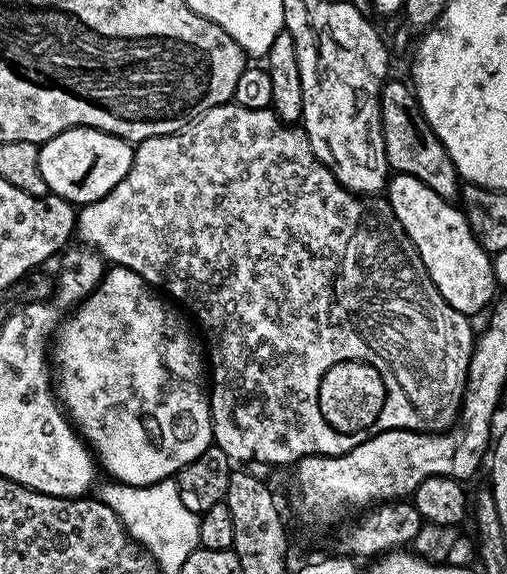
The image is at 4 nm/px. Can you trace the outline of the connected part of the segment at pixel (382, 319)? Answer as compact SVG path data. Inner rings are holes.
M230 101L230 102L225 102L225 103L224 103L224 105L223 105L223 106L215 106L215 107L214 107L214 108L210 108L210 112L206 112L206 113L205 113L205 114L204 114L204 115L203 115L203 116L202 116L202 117L201 117L201 118L198 118L198 119L196 119L196 121L194 121L194 122L191 122L191 123L190 123L190 125L189 125L189 126L186 126L186 127L184 127L184 129L183 129L183 130L181 130L181 131L180 131L180 133L179 133L179 134L163 134L163 135L162 135L162 136L154 136L154 137L153 137L153 138L147 138L147 139L146 139L146 140L142 140L142 141L141 141L141 142L138 142L138 143L135 143L135 146L134 146L134 153L133 153L133 155L132 155L132 167L131 167L131 168L130 168L130 172L126 172L126 176L122 176L122 180L118 180L118 184L117 184L117 185L116 185L116 187L115 187L115 188L113 188L113 189L112 189L112 190L111 190L111 191L110 191L110 192L106 192L106 196L102 196L102 200L94 200L94 201L93 201L93 202L87 202L87 203L86 203L86 204L85 204L85 205L84 205L84 206L82 206L82 207L79 207L79 210L78 210L78 213L77 213L77 215L76 215L76 229L75 229L75 231L74 231L74 234L75 234L75 237L76 237L76 238L77 238L77 239L78 239L78 238L79 238L79 237L80 237L80 238L81 238L81 240L82 240L82 241L84 241L84 242L81 242L81 243L83 243L83 245L84 245L84 246L85 246L85 247L88 247L88 248L91 248L91 249L93 249L93 250L95 250L95 251L96 251L96 253L97 253L97 254L99 254L99 255L100 255L100 257L101 257L101 258L103 258L103 259L105 259L105 260L107 260L107 261L108 261L108 262L109 262L109 263L112 263L112 264L115 264L115 265L117 265L117 266L125 266L125 267L126 267L126 268L130 268L130 269L131 269L131 270L133 270L133 271L134 271L134 272L138 272L138 276L142 276L142 277L143 277L143 278L145 278L145 280L147 280L147 281L148 281L148 283L150 283L150 284L151 284L151 285L152 285L152 286L155 286L155 287L157 287L157 288L163 288L163 289L164 289L164 290L165 290L165 291L167 291L167 293L168 293L168 294L169 294L169 295L171 295L171 297L172 297L172 298L173 298L173 299L175 299L175 298L174 298L174 297L176 297L176 298L177 298L177 300L178 300L178 301L180 301L180 302L185 302L185 304L186 304L186 305L188 305L188 306L189 306L189 308L190 308L190 309L192 309L192 314L193 314L193 315L192 315L192 314L191 314L191 317L192 317L192 318L193 318L193 319L195 319L195 318L194 318L194 317L196 317L196 318L197 318L197 320L198 320L198 321L200 321L200 322L201 322L201 324L202 324L202 325L204 325L204 334L205 334L205 335L204 335L204 334L203 334L203 337L204 337L204 338L205 338L205 339L206 339L206 358L207 358L207 361L208 361L208 362L209 362L209 363L210 363L210 401L211 401L211 403L212 403L212 440L213 440L213 443L214 443L214 444L215 444L215 446L217 446L217 447L218 447L218 448L222 448L222 452L226 452L226 456L227 456L227 457L228 457L228 458L230 458L230 459L232 459L232 461L233 461L233 463L236 463L236 464L252 464L252 463L248 463L248 462L269 462L269 464L270 464L270 465L272 465L272 466L284 466L284 465L286 465L286 464L287 464L287 462L289 462L289 464L295 464L295 463L297 463L297 462L299 462L299 461L300 461L300 459L301 459L301 458L306 458L306 457L308 457L308 455L309 455L309 454L322 454L322 455L325 455L325 456L331 456L331 455L333 455L333 454L345 454L345 453L346 453L346 452L350 452L350 451L351 451L351 450L352 450L352 449L353 449L353 448L354 448L354 447L356 447L356 446L357 446L357 445L358 445L358 444L362 444L362 443L363 443L363 442L365 442L365 441L366 441L366 440L370 440L370 439L371 439L371 438L373 438L373 437L374 437L374 436L378 436L378 435L379 435L379 434L381 434L381 433L382 433L382 432L386 432L386 431L387 431L387 430L418 430L418 431L423 431L423 430L424 430L424 429L425 429L425 427L427 427L427 426L424 426L424 425L426 425L426 424L427 424L427 422L432 422L432 421L434 421L434 420L435 420L435 418L436 418L436 417L438 417L438 416L439 416L439 414L440 414L440 413L442 413L442 412L443 412L443 410L444 410L444 409L446 409L446 408L447 408L447 406L448 406L448 405L450 405L450 404L451 404L451 402L452 402L452 401L454 401L454 402L453 402L453 403L455 403L455 402L456 402L456 401L457 401L457 399L459 399L459 398L460 398L460 397L461 397L461 394L462 394L462 391L463 391L463 388L464 388L464 384L465 384L465 382L467 382L467 380L468 380L468 365L469 365L469 364L470 364L470 356L471 356L471 355L472 355L472 347L473 347L473 345L474 345L474 330L473 330L473 334L472 334L472 326L471 326L471 324L470 324L470 323L468 323L468 322L471 322L471 321L470 321L470 318L469 318L469 315L466 315L466 314L463 314L463 313L462 313L462 312L458 312L458 311L457 311L457 310L455 310L455 309L454 309L454 308L450 308L450 304L446 304L446 303L445 303L445 302L444 302L444 301L443 301L443 300L442 300L442 296L441 296L441 295L440 295L440 293L439 293L439 292L438 292L438 288L434 288L434 284L433 284L433 283L432 283L432 281L431 281L431 280L430 280L430 276L429 276L429 275L428 275L428 273L427 273L427 272L426 272L426 268L425 268L425 267L424 267L424 265L423 265L423 264L422 264L422 260L421 260L421 259L420 259L420 257L419 257L419 256L418 256L418 252L417 252L417 251L416 251L416 249L415 249L415 248L414 248L414 244L413 244L413 243L412 243L412 241L411 241L411 240L410 240L410 236L406 236L406 232L405 232L405 231L404 231L404 229L403 229L403 228L402 228L402 224L398 224L398 220L397 220L397 219L396 219L396 217L395 217L395 216L394 216L394 212L393 212L393 211L392 211L392 209L391 209L391 208L389 208L389 206L388 206L388 204L387 204L387 201L385 201L385 199L384 199L384 198L383 198L383 197L380 197L380 196L357 196L357 195L355 195L355 194L353 194L353 193L352 193L352 191L350 191L350 190L347 190L347 188L346 188L346 187L345 187L345 186L344 186L344 185L343 185L343 184L342 184L342 183L340 183L340 182L338 182L338 181L337 181L337 180L336 180L336 178L335 178L335 176L334 176L334 175L332 175L332 173L331 173L331 172L330 172L330 168L326 168L326 164L322 164L322 163L321 163L321 162L320 162L320 161L319 161L319 160L318 160L318 156L314 156L314 148L310 148L310 140L309 140L309 139L308 139L308 136L307 136L307 134L305 134L305 133L304 133L304 131L303 131L303 129L301 129L301 127L300 127L300 126L299 126L299 125L296 125L296 124L289 124L289 123L286 123L286 122L283 122L283 120L282 120L282 119L280 119L280 117L279 117L279 116L278 116L278 115L276 115L276 114L275 114L275 112L274 112L274 111L272 111L272 110L271 110L271 108L269 108L269 109L266 109L266 110L251 110L251 109L250 109L250 108L242 108L242 107L241 107L241 106L238 106L238 105L236 105L236 103L235 103L235 101ZM347 362L349 362L349 364L350 364L350 365L352 365L352 366L354 366L354 367L356 367L356 368L360 368L360 369L362 369L362 370L369 370L369 372L370 372L370 373L372 373L372 374L363 374L363 372L362 372L362 371L360 371L360 370L355 370L355 368L354 368L354 367L352 367L352 366L348 366L348 367L344 367L344 365L346 365L346 364L347 364ZM331 370L332 370L332 386L324 386L324 387L320 387L320 385L322 385L322 384L323 384L323 382L324 382L324 377L326 377L326 376L327 376L327 374L328 374L328 373L330 373L330 372L331 372Z

